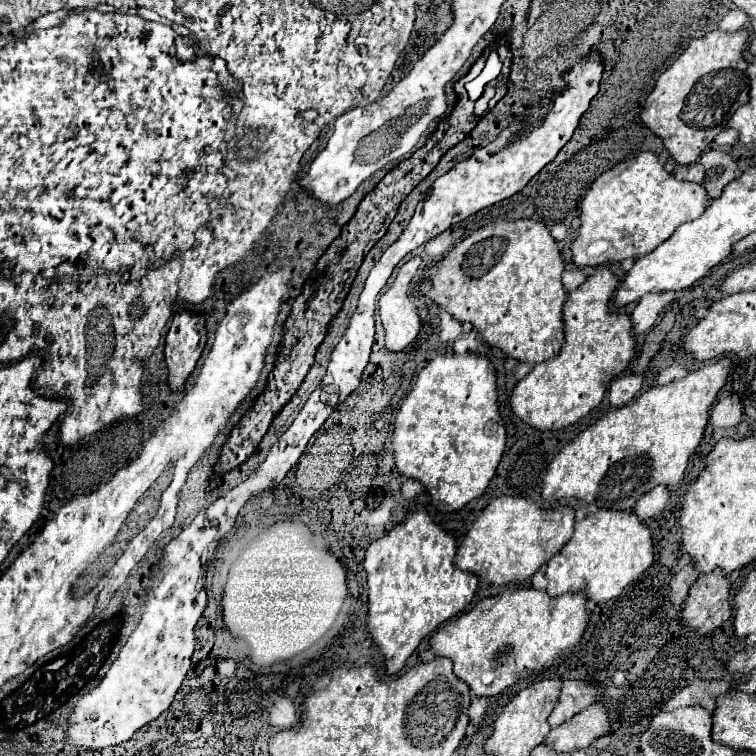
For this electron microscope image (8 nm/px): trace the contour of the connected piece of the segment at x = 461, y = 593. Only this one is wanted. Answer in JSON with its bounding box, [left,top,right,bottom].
[364,505,478,676]

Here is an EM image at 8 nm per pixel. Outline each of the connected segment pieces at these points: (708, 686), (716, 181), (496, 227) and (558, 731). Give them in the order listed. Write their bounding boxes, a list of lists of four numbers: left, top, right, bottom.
[[660,679,730,711],[686,149,736,199],[420,219,566,363],[544,701,610,753]]

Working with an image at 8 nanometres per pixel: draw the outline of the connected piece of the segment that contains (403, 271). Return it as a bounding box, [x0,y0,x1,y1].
[378,257,422,351]

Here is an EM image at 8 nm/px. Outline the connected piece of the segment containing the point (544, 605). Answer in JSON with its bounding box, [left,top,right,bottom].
[430,585,590,697]

